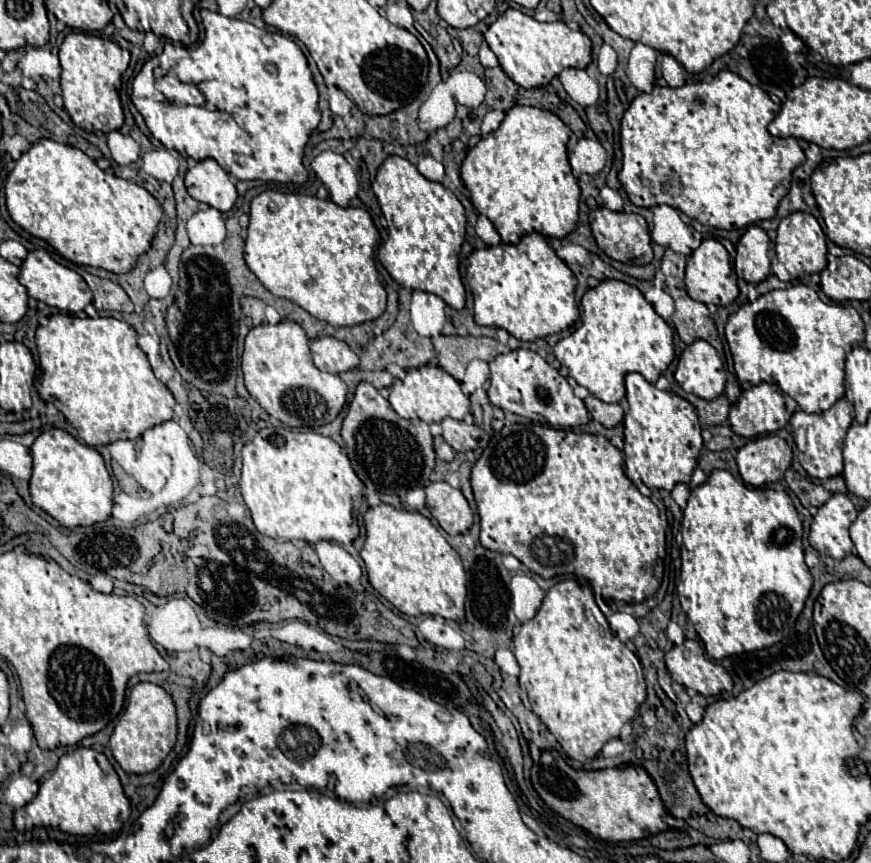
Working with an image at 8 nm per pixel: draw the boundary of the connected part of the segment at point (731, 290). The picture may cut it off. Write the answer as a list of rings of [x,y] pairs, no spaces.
[[[714,238],[702,240],[702,244],[692,252],[688,264],[686,264],[686,292],[692,300],[704,302],[704,304],[716,304],[716,306],[730,306],[738,296],[738,284],[736,274],[730,264],[728,250]]]

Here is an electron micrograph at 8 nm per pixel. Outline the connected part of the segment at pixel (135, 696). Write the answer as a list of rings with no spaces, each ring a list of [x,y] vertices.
[[[140,682],[132,688],[128,706],[110,736],[110,748],[116,762],[128,774],[146,774],[156,770],[162,764],[162,760],[170,754],[170,750],[176,744],[176,734],[178,734],[178,716],[172,694],[158,684]]]

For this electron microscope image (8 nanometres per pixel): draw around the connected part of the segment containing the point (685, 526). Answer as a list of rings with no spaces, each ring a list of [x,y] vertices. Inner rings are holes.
[[[714,470],[704,484],[692,490],[692,496],[688,500],[688,506],[684,508],[684,518],[682,518],[682,547],[681,547],[681,572],[676,585],[678,598],[682,610],[686,612],[688,621],[694,624],[698,636],[704,642],[704,648],[712,660],[720,660],[732,654],[740,652],[750,652],[750,650],[760,650],[766,646],[776,644],[782,640],[788,632],[790,626],[794,626],[798,614],[804,608],[804,602],[808,598],[808,592],[812,588],[812,576],[808,566],[804,564],[804,550],[802,550],[802,522],[798,518],[798,512],[786,492],[778,492],[774,488],[754,488],[746,486],[742,480],[734,478],[728,470]]]

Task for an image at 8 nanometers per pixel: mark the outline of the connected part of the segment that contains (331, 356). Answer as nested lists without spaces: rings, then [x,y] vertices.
[[[330,336],[314,338],[310,342],[310,350],[314,356],[316,368],[330,374],[342,374],[346,370],[356,368],[360,362],[358,354],[346,342]]]

